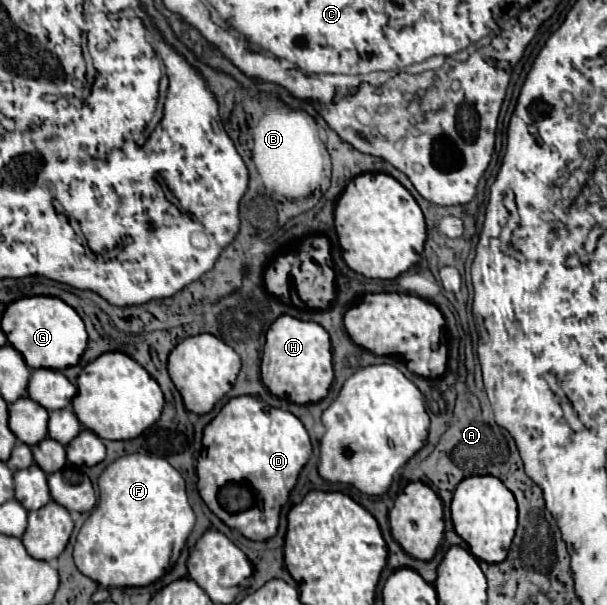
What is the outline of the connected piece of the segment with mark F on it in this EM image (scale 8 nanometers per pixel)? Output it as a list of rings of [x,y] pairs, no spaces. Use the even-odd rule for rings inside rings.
[[[145,454],[121,456],[109,464],[99,476],[99,504],[79,530],[73,558],[79,572],[89,576],[101,586],[149,586],[159,580],[173,564],[171,550],[175,550],[175,538],[187,538],[191,534],[191,506],[185,494],[185,480],[163,458]]]

